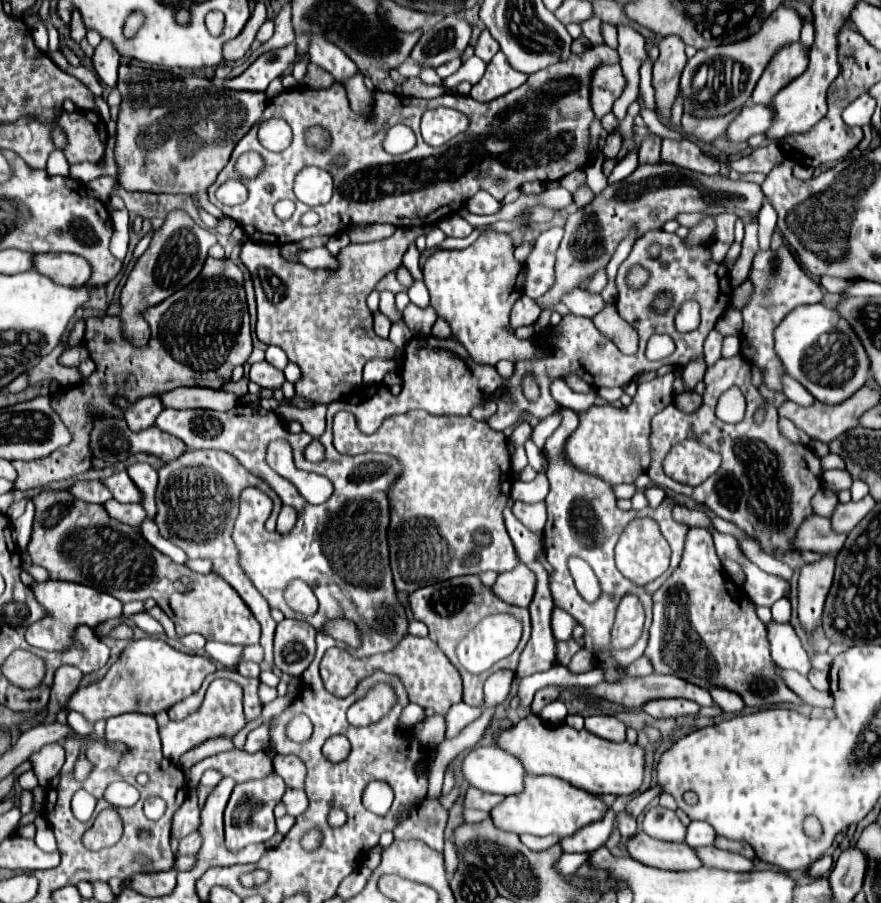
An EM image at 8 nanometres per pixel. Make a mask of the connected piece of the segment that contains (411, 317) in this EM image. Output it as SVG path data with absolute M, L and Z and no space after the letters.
M410 302L404 308L404 322L414 336L430 336L430 330L432 330L436 318L438 318L438 314L432 306L430 308L418 308L416 304Z

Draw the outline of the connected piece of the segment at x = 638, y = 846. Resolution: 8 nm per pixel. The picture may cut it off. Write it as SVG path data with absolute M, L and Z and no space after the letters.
M638 832L626 842L628 856L660 870L694 870L700 868L700 860L688 844L652 840L644 832Z

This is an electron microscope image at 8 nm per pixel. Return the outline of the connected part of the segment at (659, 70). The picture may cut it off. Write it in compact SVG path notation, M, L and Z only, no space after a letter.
M666 36L658 42L660 56L652 64L652 86L656 98L656 112L662 122L668 122L672 104L678 94L680 74L686 66L684 42L678 36Z

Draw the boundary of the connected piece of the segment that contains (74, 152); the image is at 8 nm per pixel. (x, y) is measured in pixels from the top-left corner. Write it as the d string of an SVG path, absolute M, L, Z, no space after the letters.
M58 112L56 122L64 128L68 136L64 156L70 164L78 164L84 160L98 162L104 156L108 132L106 122L96 112Z

